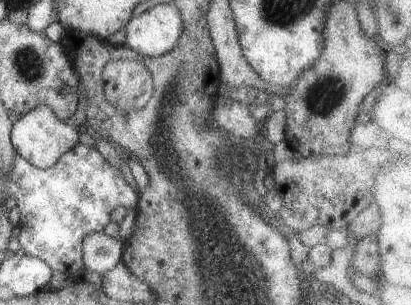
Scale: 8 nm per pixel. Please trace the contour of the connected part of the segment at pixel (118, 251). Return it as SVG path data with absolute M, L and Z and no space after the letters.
M103 232L86 235L83 240L83 263L86 270L103 276L114 268L122 258L123 243Z

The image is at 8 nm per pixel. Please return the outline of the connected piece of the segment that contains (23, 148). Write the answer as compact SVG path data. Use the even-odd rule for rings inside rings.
M40 105L20 116L12 125L11 141L19 159L26 159L32 166L45 169L56 164L65 152L80 144L80 134L80 129L70 122L61 121L50 107Z

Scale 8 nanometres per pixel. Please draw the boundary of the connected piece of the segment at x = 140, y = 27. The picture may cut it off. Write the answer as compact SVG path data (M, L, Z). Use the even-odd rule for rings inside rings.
M163 3L157 4L154 7L145 10L143 13L140 13L138 16L132 17L125 27L125 39L122 44L116 45L122 45L123 47L132 49L134 52L145 57L157 57L168 52L170 49L173 49L178 44L178 39L181 37L181 32L183 31L183 18L174 3Z

